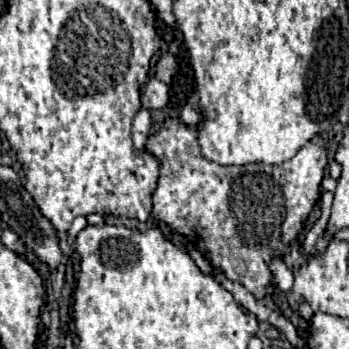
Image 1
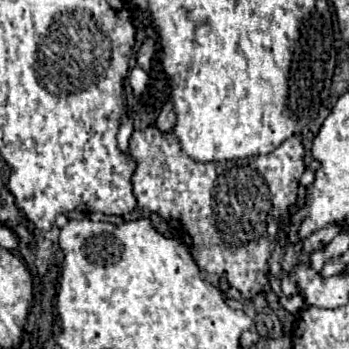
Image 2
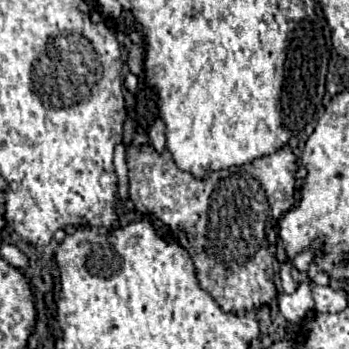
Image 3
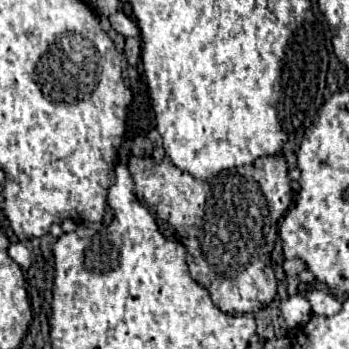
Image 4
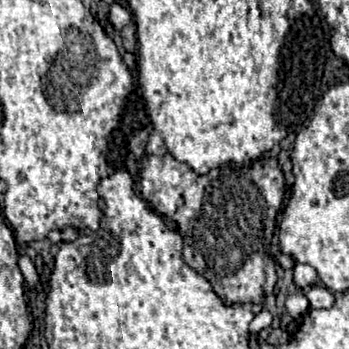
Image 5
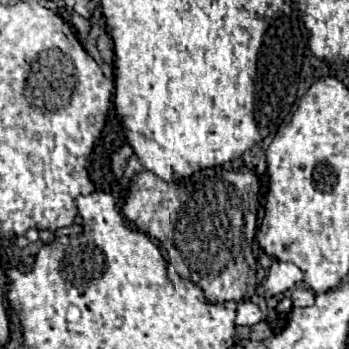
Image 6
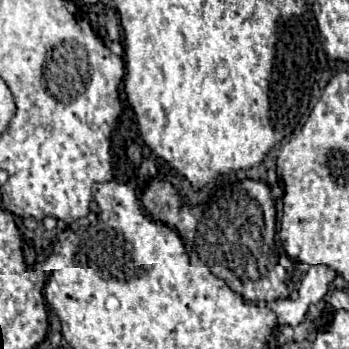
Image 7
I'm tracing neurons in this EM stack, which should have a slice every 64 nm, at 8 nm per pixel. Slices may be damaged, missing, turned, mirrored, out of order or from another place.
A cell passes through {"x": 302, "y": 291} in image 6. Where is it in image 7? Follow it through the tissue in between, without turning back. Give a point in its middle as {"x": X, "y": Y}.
{"x": 340, "y": 300}

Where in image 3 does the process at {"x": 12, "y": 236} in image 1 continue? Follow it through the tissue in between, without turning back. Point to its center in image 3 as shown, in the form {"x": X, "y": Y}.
{"x": 10, "y": 254}

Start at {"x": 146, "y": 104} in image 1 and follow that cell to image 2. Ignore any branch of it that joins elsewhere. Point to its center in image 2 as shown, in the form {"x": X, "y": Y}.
{"x": 138, "y": 78}

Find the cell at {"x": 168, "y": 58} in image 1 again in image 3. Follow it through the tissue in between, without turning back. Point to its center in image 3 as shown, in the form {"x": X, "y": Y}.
{"x": 137, "y": 54}

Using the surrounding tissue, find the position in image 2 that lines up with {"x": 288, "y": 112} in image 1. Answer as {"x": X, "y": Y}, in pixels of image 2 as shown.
{"x": 271, "y": 106}

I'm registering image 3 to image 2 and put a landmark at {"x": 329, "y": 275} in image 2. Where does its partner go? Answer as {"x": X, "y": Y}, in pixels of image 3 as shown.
{"x": 330, "y": 279}

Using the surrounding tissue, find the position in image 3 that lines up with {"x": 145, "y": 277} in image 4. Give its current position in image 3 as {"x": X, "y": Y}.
{"x": 147, "y": 279}

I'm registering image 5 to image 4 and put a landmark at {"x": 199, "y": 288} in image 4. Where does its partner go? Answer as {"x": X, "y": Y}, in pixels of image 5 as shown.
{"x": 197, "y": 279}

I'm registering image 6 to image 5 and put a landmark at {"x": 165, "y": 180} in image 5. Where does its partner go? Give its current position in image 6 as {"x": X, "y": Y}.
{"x": 148, "y": 197}

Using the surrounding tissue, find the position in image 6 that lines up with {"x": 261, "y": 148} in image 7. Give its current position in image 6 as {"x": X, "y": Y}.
{"x": 243, "y": 148}

